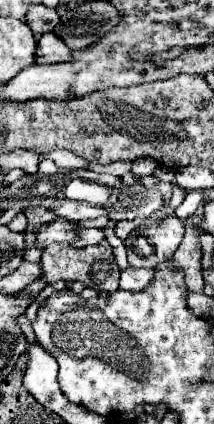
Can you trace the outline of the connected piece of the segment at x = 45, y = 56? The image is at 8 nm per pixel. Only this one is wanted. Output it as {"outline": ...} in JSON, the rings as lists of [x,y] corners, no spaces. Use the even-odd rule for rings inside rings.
{"outline":[[[54,33],[42,35],[38,39],[38,47],[36,47],[36,63],[60,63],[70,59],[72,53],[70,49],[64,45],[62,39],[58,39]]]}

